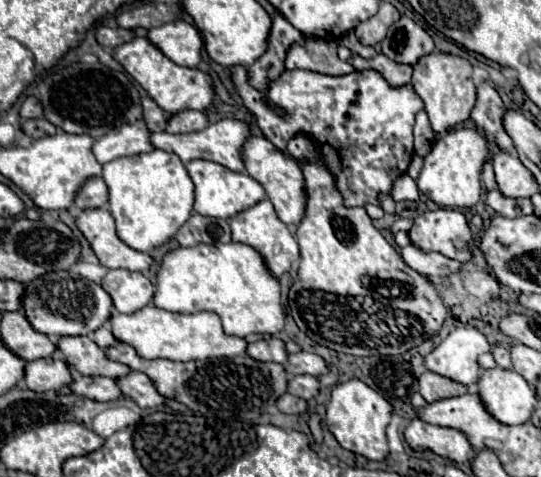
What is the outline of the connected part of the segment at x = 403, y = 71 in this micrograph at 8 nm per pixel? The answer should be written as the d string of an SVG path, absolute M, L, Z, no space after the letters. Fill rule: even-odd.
M379 53L373 59L361 59L359 55L355 55L351 63L357 71L377 69L395 87L405 85L405 83L411 83L411 67L409 65L395 65L395 61L391 61L383 53Z

